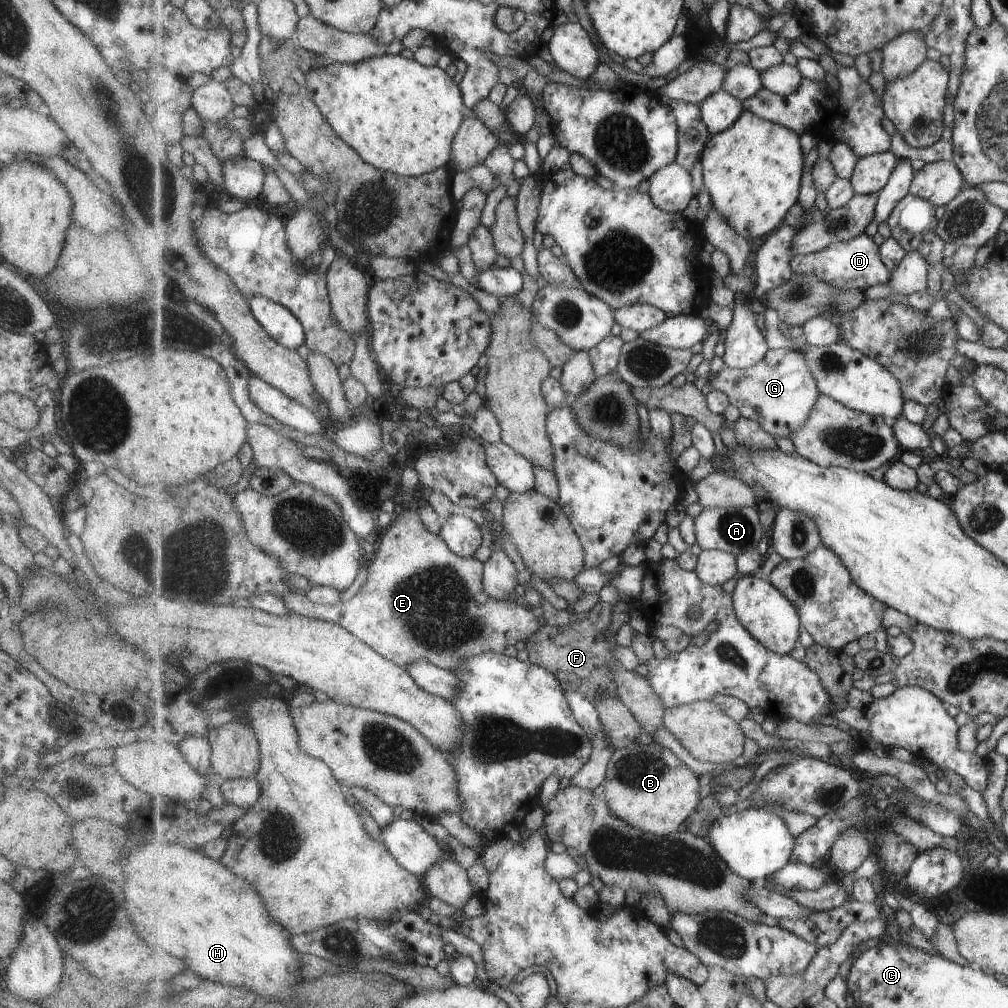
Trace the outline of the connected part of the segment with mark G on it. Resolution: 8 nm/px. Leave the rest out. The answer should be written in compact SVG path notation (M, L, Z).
M771 349L761 362L746 369L725 364L718 373L708 373L707 382L712 390L727 394L743 417L759 422L773 436L790 440L793 433L806 425L821 394L808 360L793 349Z

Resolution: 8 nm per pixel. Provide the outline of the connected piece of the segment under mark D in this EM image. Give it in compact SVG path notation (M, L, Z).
M864 233L847 242L833 242L827 248L813 254L795 255L792 258L792 267L797 274L813 275L844 291L866 292L872 286L888 283L892 276L892 270L884 263L881 256L880 246Z

